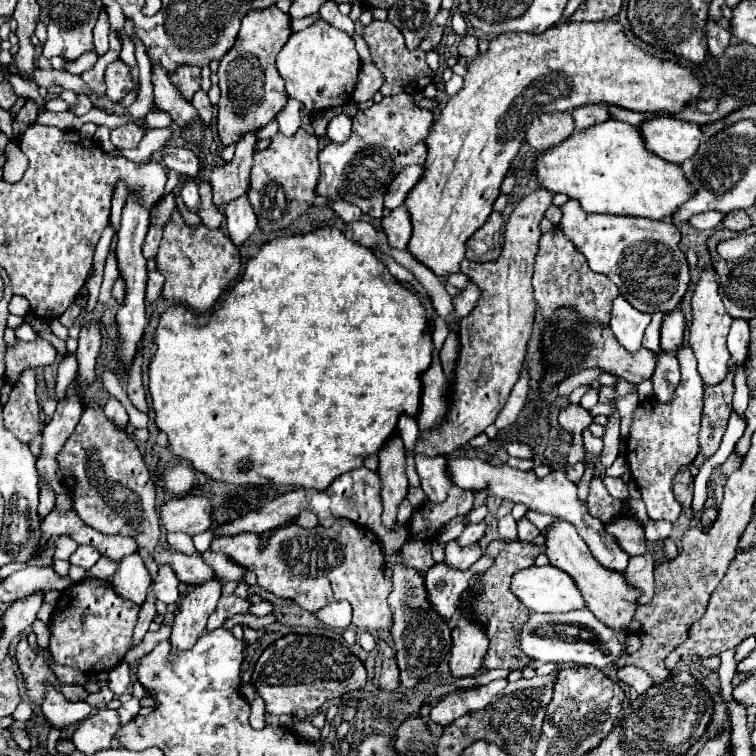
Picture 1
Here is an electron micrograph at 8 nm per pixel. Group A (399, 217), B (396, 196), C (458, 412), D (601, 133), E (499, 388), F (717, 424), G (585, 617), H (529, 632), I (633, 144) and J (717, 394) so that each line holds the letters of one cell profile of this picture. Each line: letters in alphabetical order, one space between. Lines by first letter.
A
B
C E
D I
F J
G H

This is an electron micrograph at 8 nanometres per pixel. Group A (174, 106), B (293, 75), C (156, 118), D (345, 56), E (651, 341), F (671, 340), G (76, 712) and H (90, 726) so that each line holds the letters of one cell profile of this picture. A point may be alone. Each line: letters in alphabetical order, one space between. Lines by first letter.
A
B D
C
E
F
G
H

